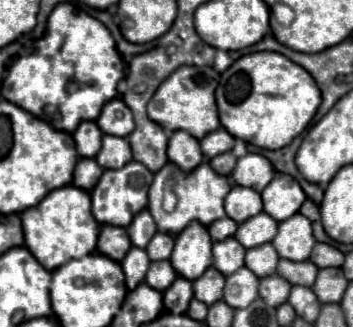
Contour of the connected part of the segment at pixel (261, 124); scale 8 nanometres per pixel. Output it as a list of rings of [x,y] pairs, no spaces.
[[[258,51],[234,61],[216,89],[216,105],[222,127],[236,139],[260,149],[282,149],[298,137],[320,107],[320,89],[312,75],[274,51]]]

